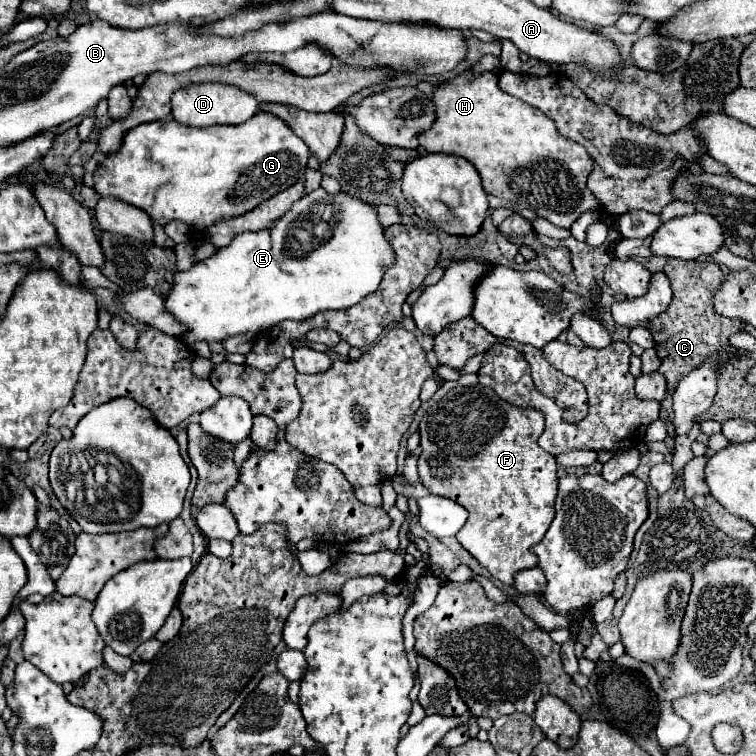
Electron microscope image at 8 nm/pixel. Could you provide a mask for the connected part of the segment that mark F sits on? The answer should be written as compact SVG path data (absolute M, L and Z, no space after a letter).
M473 385L473 387L455 387L451 389L441 401L433 403L427 413L423 415L421 423L419 423L419 435L421 435L421 449L423 453L419 455L419 461L417 461L417 471L419 471L419 479L421 483L433 493L433 495L441 495L441 497L449 497L453 501L457 501L459 505L463 505L467 511L469 511L469 519L467 519L467 525L461 527L461 531L457 533L457 541L495 577L499 579L501 583L505 585L513 585L513 577L517 571L523 571L523 569L531 569L537 565L537 555L531 553L531 547L535 543L539 543L543 539L543 533L547 531L547 527L551 525L553 517L555 517L555 509L553 509L553 501L555 501L555 495L557 495L557 463L555 463L555 457L545 453L539 445L537 445L537 439L541 437L543 433L543 413L537 411L537 409L529 409L529 407L515 407L515 405L509 405L507 401L503 401L493 389L485 387L485 385Z

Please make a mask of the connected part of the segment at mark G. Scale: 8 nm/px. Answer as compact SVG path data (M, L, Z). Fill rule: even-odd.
M259 111L253 119L241 125L219 125L209 129L193 129L169 117L165 121L151 121L131 129L125 135L121 149L113 157L107 155L103 165L95 171L95 191L101 197L117 197L129 205L137 205L159 225L179 219L197 231L205 231L217 219L243 215L291 187L307 169L307 157L307 145L279 117L265 111Z

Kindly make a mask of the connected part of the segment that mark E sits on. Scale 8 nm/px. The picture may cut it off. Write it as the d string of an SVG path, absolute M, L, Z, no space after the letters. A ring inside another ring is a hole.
M319 187L297 201L297 205L269 229L261 233L241 233L241 237L235 237L225 249L217 249L209 259L197 261L183 273L175 273L175 285L165 305L169 313L189 327L183 341L193 349L197 341L223 341L229 335L263 331L287 319L305 321L319 311L349 309L379 287L383 273L393 261L395 253L389 241L385 241L385 229L381 227L375 207L345 191L331 195Z

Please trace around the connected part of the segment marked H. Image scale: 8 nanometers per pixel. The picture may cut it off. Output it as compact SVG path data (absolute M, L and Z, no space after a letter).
M493 71L479 77L461 73L435 91L433 103L437 107L437 121L433 129L419 137L421 149L427 153L451 153L469 159L477 167L487 193L511 203L511 173L537 173L537 179L545 185L529 185L523 199L527 199L529 209L539 217L569 229L579 215L587 211L601 213L601 203L587 189L587 177L593 169L593 157L587 149L563 137L555 123L539 109L501 93Z

